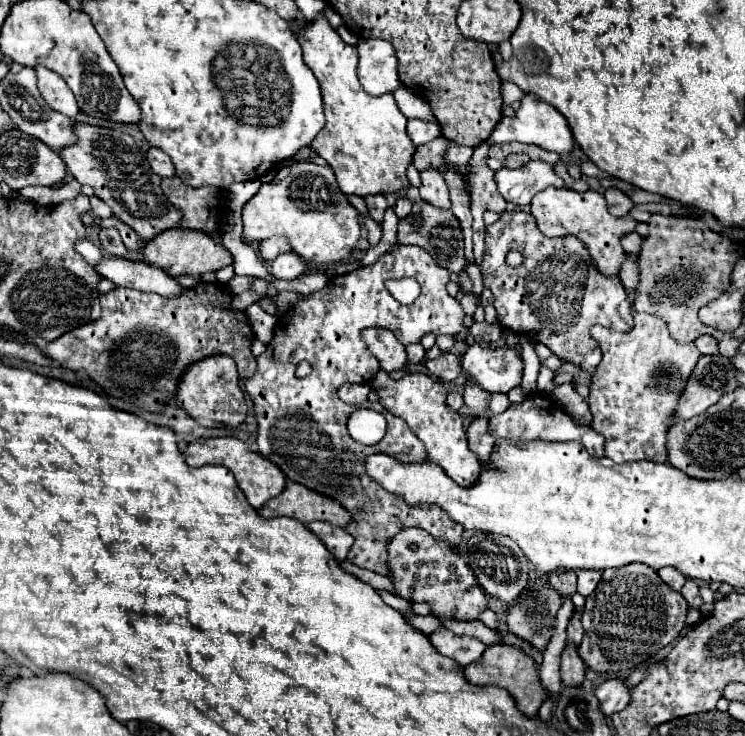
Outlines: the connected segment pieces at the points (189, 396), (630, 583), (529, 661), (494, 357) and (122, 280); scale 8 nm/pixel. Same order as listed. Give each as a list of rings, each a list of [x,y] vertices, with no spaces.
[[[212,355],[212,359],[200,359],[182,373],[182,379],[178,379],[176,403],[204,427],[216,427],[216,423],[240,425],[246,419],[248,407],[238,381],[236,363],[228,355]]]
[[[630,563],[618,569],[606,569],[602,571],[602,579],[596,591],[586,597],[586,605],[582,611],[584,639],[578,647],[578,653],[584,659],[584,663],[598,673],[630,671],[646,663],[650,657],[654,657],[660,649],[664,649],[680,635],[686,621],[686,613],[688,613],[688,603],[686,599],[682,599],[682,593],[666,587],[660,575],[654,569],[646,567],[644,563]]]
[[[504,643],[490,645],[484,651],[484,655],[482,655],[482,659],[478,663],[470,663],[470,667],[468,665],[464,667],[464,675],[474,685],[496,685],[496,687],[504,687],[510,695],[514,695],[514,699],[518,703],[518,709],[524,715],[530,715],[530,717],[538,717],[540,705],[546,699],[550,699],[550,693],[540,683],[536,661],[530,655],[526,655],[520,647],[512,647],[512,645],[504,645]]]
[[[474,343],[462,355],[462,369],[476,379],[476,383],[490,393],[508,393],[520,385],[522,359],[514,347],[482,347]]]
[[[102,259],[96,271],[114,281],[118,287],[128,287],[146,293],[158,293],[162,297],[178,297],[186,291],[174,277],[166,275],[162,269],[146,265],[142,261],[126,259]]]

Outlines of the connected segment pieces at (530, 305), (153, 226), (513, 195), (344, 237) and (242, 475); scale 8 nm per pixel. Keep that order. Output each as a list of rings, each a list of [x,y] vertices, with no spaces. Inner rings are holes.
[[[526,211],[518,213],[502,213],[500,219],[494,225],[486,227],[486,251],[482,257],[482,275],[486,285],[492,291],[494,307],[498,313],[498,323],[512,331],[532,337],[536,343],[544,343],[554,355],[558,355],[562,361],[570,361],[578,365],[580,369],[594,373],[598,369],[598,363],[602,359],[600,343],[592,339],[590,331],[594,325],[602,325],[606,329],[626,333],[630,327],[634,327],[632,319],[632,305],[628,299],[628,293],[620,281],[620,277],[604,277],[594,263],[590,263],[590,253],[586,251],[586,245],[580,239],[574,237],[546,237],[538,231],[534,217]],[[508,251],[520,251],[524,255],[524,263],[520,267],[508,267],[506,265],[506,253]]]
[[[74,123],[74,135],[78,135],[78,143],[64,147],[58,155],[80,185],[92,187],[94,195],[110,205],[114,217],[124,221],[144,239],[152,239],[154,235],[178,225],[182,213],[164,197],[160,177],[150,169],[146,155],[138,151],[128,133],[88,123]]]
[[[530,161],[528,165],[518,167],[518,169],[502,167],[502,169],[498,169],[498,171],[494,173],[494,181],[496,181],[496,185],[498,185],[500,195],[502,195],[508,203],[514,203],[514,205],[518,205],[518,207],[528,205],[538,191],[542,191],[542,189],[546,189],[546,187],[550,187],[550,185],[552,185],[552,187],[566,187],[564,179],[560,179],[560,177],[552,171],[552,165],[542,163],[542,161]]]
[[[296,163],[282,167],[278,175],[260,187],[260,191],[242,209],[244,237],[264,241],[270,237],[288,239],[292,251],[306,263],[332,265],[344,259],[360,237],[358,211],[342,195],[334,171],[316,163]]]
[[[210,437],[204,441],[194,441],[184,451],[184,457],[190,467],[202,467],[202,465],[228,467],[234,473],[240,489],[248,497],[248,503],[256,509],[260,509],[268,499],[280,495],[286,485],[286,475],[282,475],[282,471],[278,471],[278,467],[274,467],[274,463],[270,463],[260,453],[252,451],[244,441],[240,441],[236,437]]]

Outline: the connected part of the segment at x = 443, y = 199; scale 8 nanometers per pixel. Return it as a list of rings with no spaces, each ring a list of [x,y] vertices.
[[[434,167],[426,169],[426,171],[420,171],[420,179],[422,179],[422,185],[418,187],[420,191],[420,197],[436,207],[442,207],[442,209],[448,209],[450,207],[450,199],[448,199],[448,187],[446,187],[446,181],[442,177],[442,173]]]

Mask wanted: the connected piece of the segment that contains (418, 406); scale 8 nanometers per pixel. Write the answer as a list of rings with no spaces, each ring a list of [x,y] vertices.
[[[378,371],[370,381],[372,389],[378,393],[380,403],[396,417],[404,419],[414,431],[414,435],[424,443],[428,451],[428,459],[438,463],[456,483],[468,487],[472,485],[482,469],[480,459],[468,449],[464,421],[458,411],[452,411],[446,403],[446,389],[444,385],[424,373],[406,373],[402,379],[394,381],[386,371]]]

